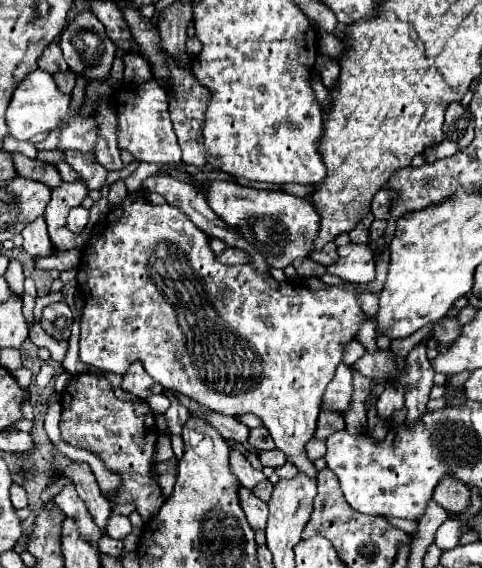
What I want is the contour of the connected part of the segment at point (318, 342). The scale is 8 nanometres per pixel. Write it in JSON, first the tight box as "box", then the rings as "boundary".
{"box":[77,190,367,478],"boundary":[[[143,190],[129,192],[121,200],[121,204],[113,206],[111,212],[95,226],[95,236],[87,244],[83,258],[81,258],[81,266],[77,272],[77,284],[81,288],[81,294],[85,296],[85,306],[83,306],[83,314],[81,314],[81,342],[79,342],[81,362],[95,366],[95,368],[103,368],[105,372],[123,374],[131,362],[139,360],[143,364],[145,372],[155,382],[165,386],[165,390],[175,390],[179,394],[185,394],[185,396],[197,400],[199,404],[203,404],[215,412],[229,414],[229,416],[241,416],[241,414],[253,412],[263,420],[263,426],[271,432],[275,446],[287,454],[287,460],[293,462],[307,476],[311,476],[311,478],[317,476],[315,466],[305,456],[305,444],[315,434],[315,422],[321,412],[323,390],[335,376],[335,368],[341,362],[339,354],[343,354],[345,344],[349,344],[355,338],[359,324],[367,318],[361,312],[361,304],[357,300],[359,290],[355,290],[351,286],[329,286],[325,290],[315,292],[301,284],[289,284],[289,282],[277,282],[277,280],[273,282],[271,276],[257,274],[250,264],[234,266],[219,264],[207,244],[207,236],[183,212],[179,212],[175,206],[171,206],[167,202],[159,204],[159,206],[151,204]]]}

